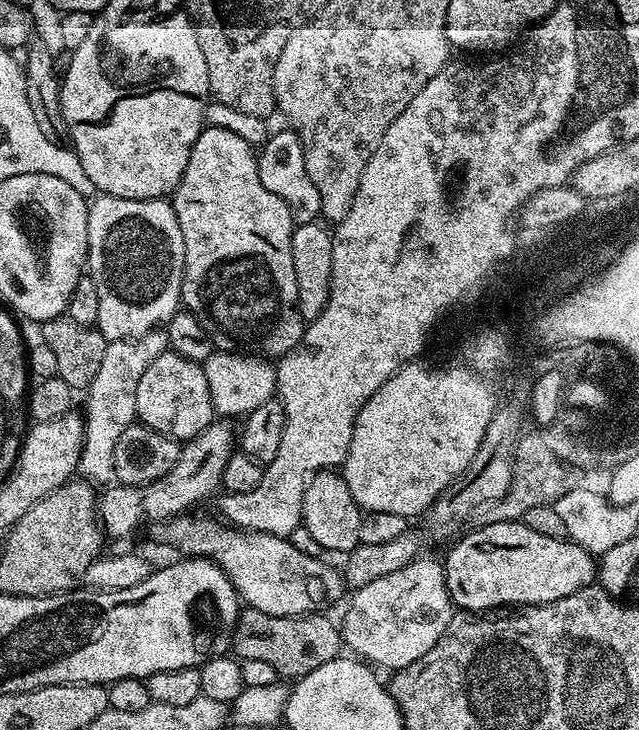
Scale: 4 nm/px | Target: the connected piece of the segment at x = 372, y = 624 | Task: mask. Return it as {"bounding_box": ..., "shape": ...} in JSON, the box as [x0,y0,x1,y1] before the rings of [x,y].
{"bounding_box":[342,559,454,670],"shape":[[[414,559],[402,566],[402,570],[394,570],[394,574],[386,574],[351,593],[352,601],[344,612],[344,624],[342,620],[342,640],[347,651],[348,648],[352,651],[349,653],[377,669],[395,670],[410,666],[410,662],[418,662],[418,658],[422,658],[422,654],[426,654],[426,650],[433,648],[438,638],[442,638],[453,618],[454,605],[446,586],[443,563],[439,559],[424,559]]]}

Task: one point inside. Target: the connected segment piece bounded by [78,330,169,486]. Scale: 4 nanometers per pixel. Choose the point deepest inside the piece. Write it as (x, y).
(111, 407)

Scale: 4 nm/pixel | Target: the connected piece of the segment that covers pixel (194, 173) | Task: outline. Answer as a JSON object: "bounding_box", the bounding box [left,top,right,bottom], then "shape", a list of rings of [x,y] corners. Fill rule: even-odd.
{"bounding_box":[170,126,306,358],"shape":[[[211,126],[201,128],[198,138],[190,150],[190,162],[186,162],[186,170],[178,182],[176,191],[170,197],[172,209],[178,218],[178,226],[182,230],[182,242],[184,243],[184,281],[180,287],[180,302],[187,311],[196,317],[199,324],[204,327],[205,333],[213,341],[225,340],[228,343],[225,345],[228,346],[245,344],[248,347],[245,349],[249,353],[261,358],[279,358],[288,352],[293,352],[298,347],[300,339],[304,337],[306,321],[296,308],[298,285],[297,279],[294,278],[293,259],[291,258],[291,236],[294,229],[292,215],[286,202],[282,202],[282,198],[278,198],[278,194],[270,194],[270,190],[266,190],[266,186],[262,186],[256,158],[257,153],[254,151],[253,145],[247,144],[238,134],[225,128]]]}

